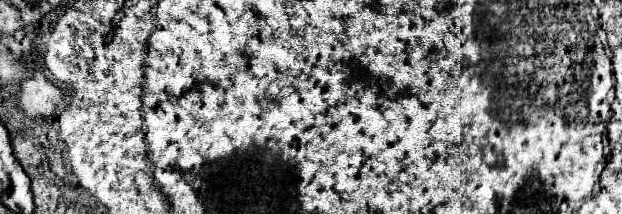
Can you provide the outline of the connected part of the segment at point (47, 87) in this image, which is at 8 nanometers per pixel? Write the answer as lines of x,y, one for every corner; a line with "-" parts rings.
34,73
30,79
22,83
20,107
24,113
32,117
48,117
54,113
60,101
64,101
64,91
50,83
44,73

